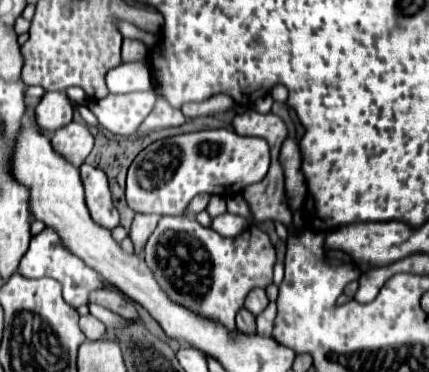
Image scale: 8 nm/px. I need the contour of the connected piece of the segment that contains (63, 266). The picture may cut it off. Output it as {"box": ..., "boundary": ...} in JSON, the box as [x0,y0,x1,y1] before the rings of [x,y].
{"box":[19,228,103,308],"boundary":[[[45,228],[43,232],[39,232],[37,236],[31,238],[31,246],[25,252],[25,256],[21,258],[19,274],[25,278],[53,278],[53,280],[57,280],[63,286],[63,300],[67,304],[71,304],[73,308],[87,304],[87,294],[91,290],[97,290],[103,286],[101,276],[91,266],[87,266],[83,260],[79,260],[79,256],[69,252],[53,228]]]}

